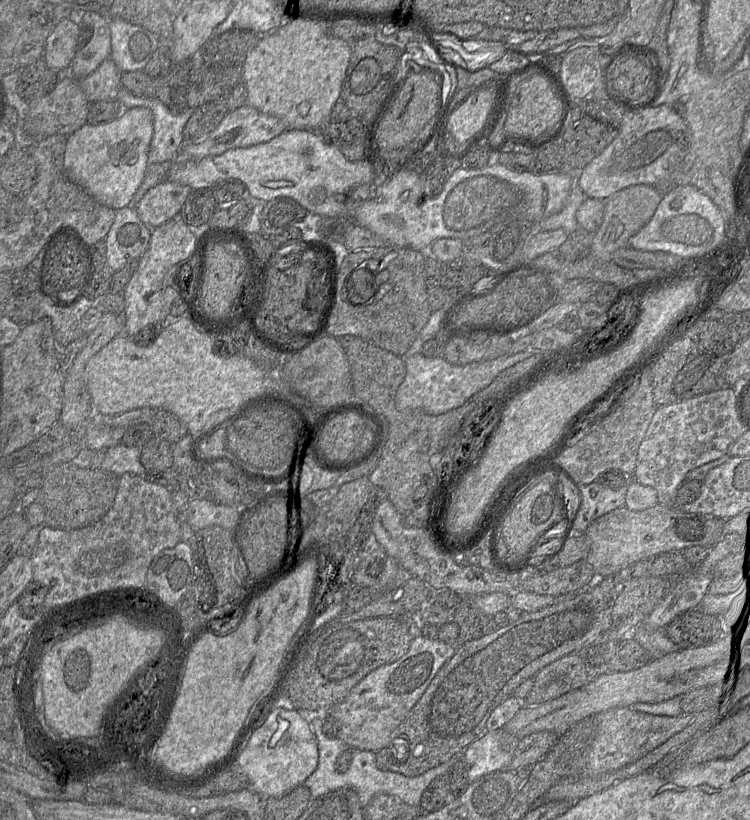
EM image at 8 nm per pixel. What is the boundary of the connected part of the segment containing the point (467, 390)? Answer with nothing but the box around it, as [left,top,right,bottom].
[395,351,535,415]

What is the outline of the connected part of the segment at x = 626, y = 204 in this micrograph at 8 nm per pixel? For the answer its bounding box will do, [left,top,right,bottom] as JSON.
[589,185,662,261]

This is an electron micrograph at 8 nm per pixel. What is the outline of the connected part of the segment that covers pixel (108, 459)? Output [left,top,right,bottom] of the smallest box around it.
[100,444,147,479]

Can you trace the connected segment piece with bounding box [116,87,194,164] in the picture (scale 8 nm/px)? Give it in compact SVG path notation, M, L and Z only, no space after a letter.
M121 87L116 100L122 108L145 107L153 114L153 136L148 152L149 163L169 164L178 159L184 143L184 128L194 110L172 114L157 99L135 96Z

